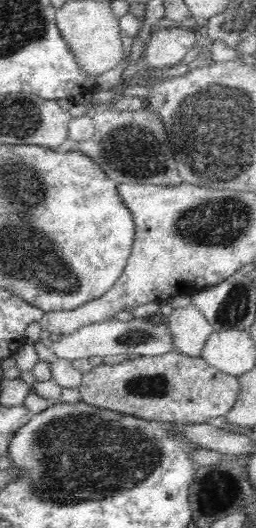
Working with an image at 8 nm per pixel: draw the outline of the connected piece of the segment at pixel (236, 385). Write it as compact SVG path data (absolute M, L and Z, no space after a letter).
M176 351L157 356L140 356L138 358L121 358L120 361L105 360L83 374L82 383L78 385L81 399L88 405L127 413L140 419L151 418L152 421L167 421L174 424L198 424L228 413L240 395L240 382L233 376L204 361L202 357L190 357Z

